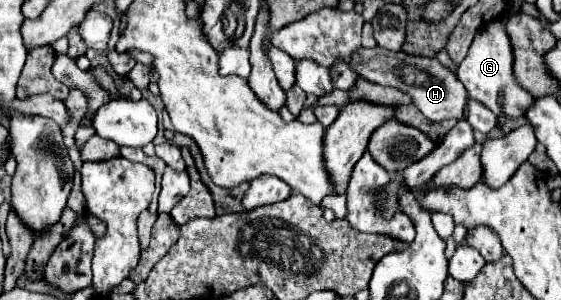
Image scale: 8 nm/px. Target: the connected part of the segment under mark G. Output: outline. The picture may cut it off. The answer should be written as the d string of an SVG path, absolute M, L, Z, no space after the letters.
M494 21L494 23L482 25L478 29L478 33L468 49L468 55L460 63L456 75L462 81L462 85L466 87L468 97L482 103L492 113L496 113L496 115L502 113L510 118L524 117L522 115L524 109L528 109L532 105L532 95L518 85L516 77L512 73L512 63L514 63L514 55L512 55L508 33L500 21Z

